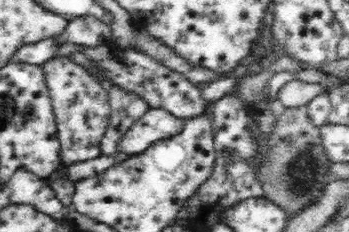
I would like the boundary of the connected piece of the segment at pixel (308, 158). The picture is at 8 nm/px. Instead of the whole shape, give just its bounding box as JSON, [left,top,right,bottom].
[261,105,329,212]

